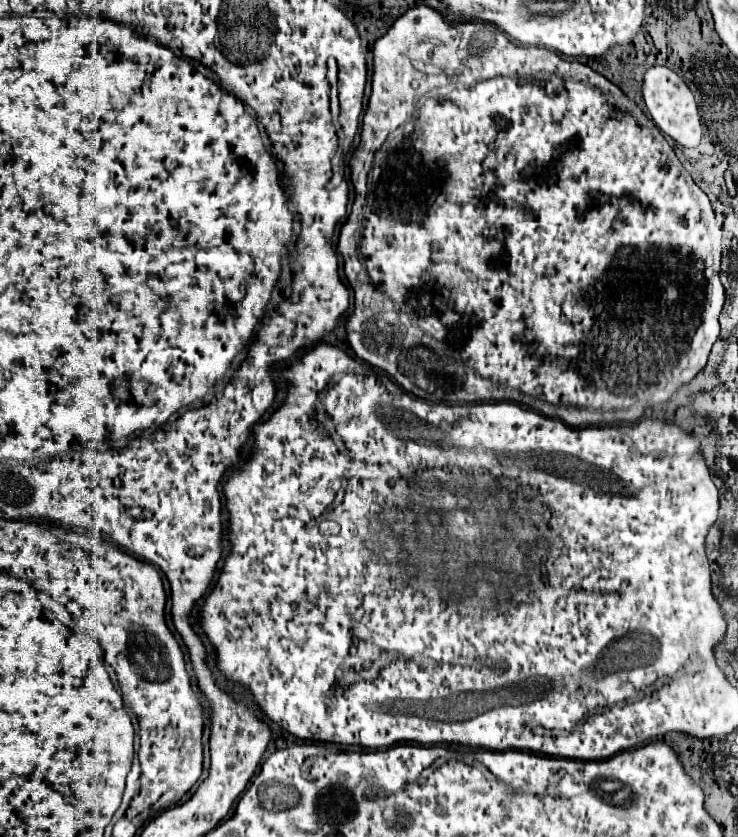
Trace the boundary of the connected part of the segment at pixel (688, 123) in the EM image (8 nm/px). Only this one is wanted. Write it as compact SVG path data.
M659 66L657 74L645 74L643 81L643 99L651 116L646 118L654 120L654 124L662 130L662 134L668 134L684 148L696 148L702 138L702 120L698 114L698 104L694 100L692 90L686 86L680 76L666 66Z

